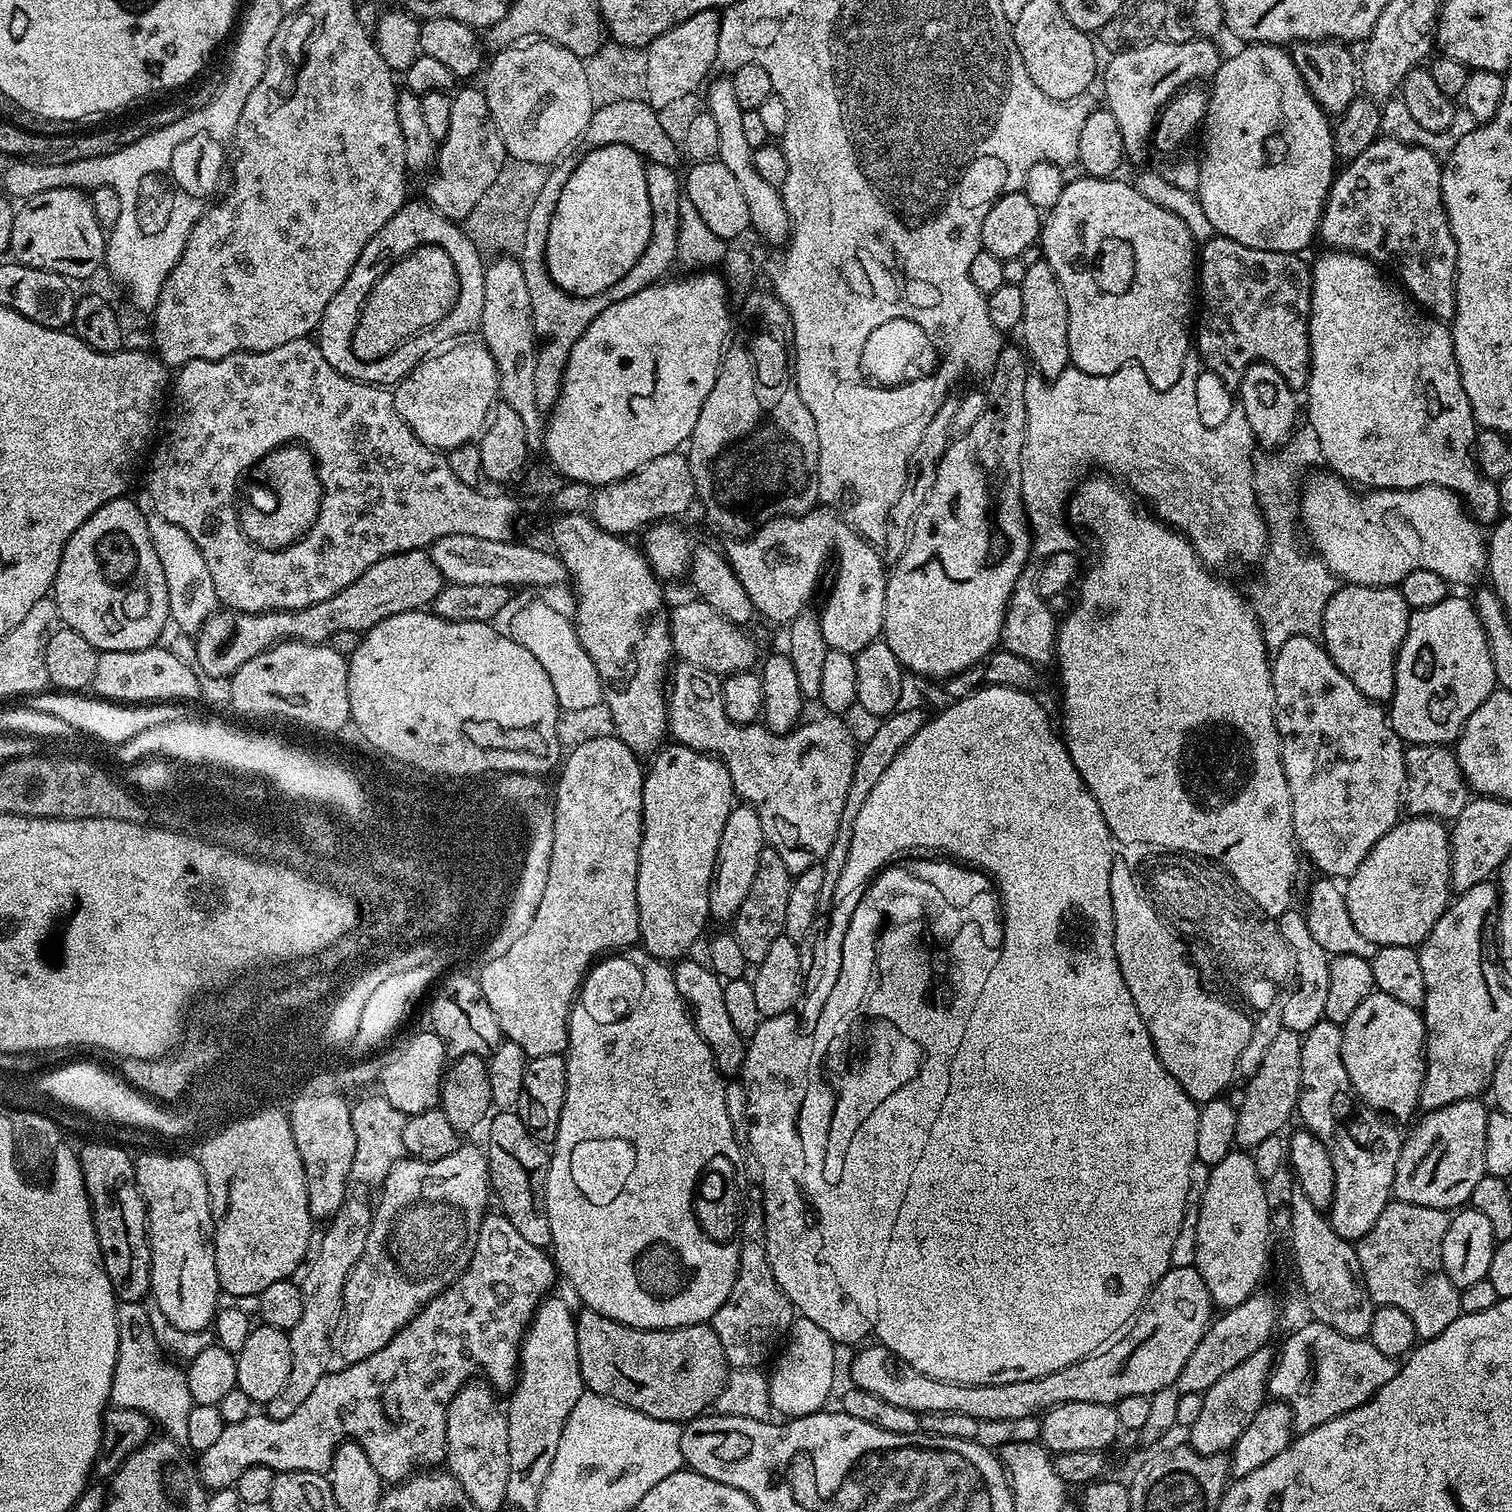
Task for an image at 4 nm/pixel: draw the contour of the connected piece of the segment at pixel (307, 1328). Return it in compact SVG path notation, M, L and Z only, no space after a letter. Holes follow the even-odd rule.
M349 1198L345 1200L335 1214L327 1221L328 1229L324 1237L319 1237L314 1248L314 1255L303 1273L304 1282L302 1289L304 1305L302 1316L297 1324L287 1329L290 1342L290 1378L286 1378L286 1386L266 1406L266 1414L275 1420L290 1418L306 1398L314 1391L314 1386L326 1375L326 1357L328 1355L328 1343L332 1337L332 1328L338 1321L344 1309L344 1287L348 1276L352 1273L352 1267L362 1258L362 1250L366 1250L366 1238L370 1234L372 1214L374 1211L371 1203L367 1204L364 1198ZM362 1199L362 1200L360 1200ZM316 1252L316 1257L315 1256Z

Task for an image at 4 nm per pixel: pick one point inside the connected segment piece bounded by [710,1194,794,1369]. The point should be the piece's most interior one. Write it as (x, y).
(756, 1315)

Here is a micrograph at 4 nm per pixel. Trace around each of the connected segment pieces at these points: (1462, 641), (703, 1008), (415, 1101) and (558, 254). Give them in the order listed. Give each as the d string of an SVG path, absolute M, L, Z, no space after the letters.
M1450 594L1438 606L1417 608L1408 617L1406 638L1396 655L1394 690L1390 701L1390 719L1393 730L1409 745L1442 744L1451 745L1466 726L1470 714L1490 698L1498 685L1494 674L1494 662L1488 645L1488 635L1484 633L1482 622L1476 613L1476 605L1471 599L1463 600Z
M692 959L677 960L671 969L674 982L678 986L678 994L684 1000L698 1034L702 1034L702 1038L710 1046L716 1069L725 1078L735 1077L744 1065L745 1037L740 1036L738 1030L734 1030L730 1013L726 1011L724 984L720 977L708 967L707 963L700 961L699 964Z
M431 1030L412 1036L404 1044L404 1049L389 1062L380 1076L379 1091L385 1100L405 1117L422 1114L422 1110L430 1110L440 1103L440 1084L444 1080L446 1065L450 1057L444 1049L442 1038Z
M624 145L602 146L601 149L583 153L562 189L548 228L548 236L542 240L545 266L548 267L548 276L562 292L581 297L596 295L613 286L638 262L650 242L652 211L650 194L646 194L645 158Z

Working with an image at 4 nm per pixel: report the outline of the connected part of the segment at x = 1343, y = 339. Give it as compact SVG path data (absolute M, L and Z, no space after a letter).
M1324 250L1324 253L1317 258L1316 264L1314 260L1311 270L1312 301L1308 311L1310 366L1308 367L1308 383L1306 385L1306 393L1308 392L1308 416L1306 416L1306 420L1307 423L1314 426L1314 434L1318 434L1323 463L1337 476L1347 481L1349 485L1359 486L1364 490L1374 488L1406 490L1407 488L1430 486L1431 484L1449 488L1450 491L1466 501L1466 507L1477 524L1481 526L1495 525L1502 516L1500 489L1495 481L1486 479L1480 469L1476 467L1476 458L1473 452L1478 425L1472 413L1470 402L1466 398L1466 390L1462 390L1462 378L1458 374L1458 362L1454 358L1451 327L1445 321L1437 320L1435 316L1417 307L1403 287L1397 286L1385 275L1379 264L1374 263L1373 260L1367 260L1356 252Z

